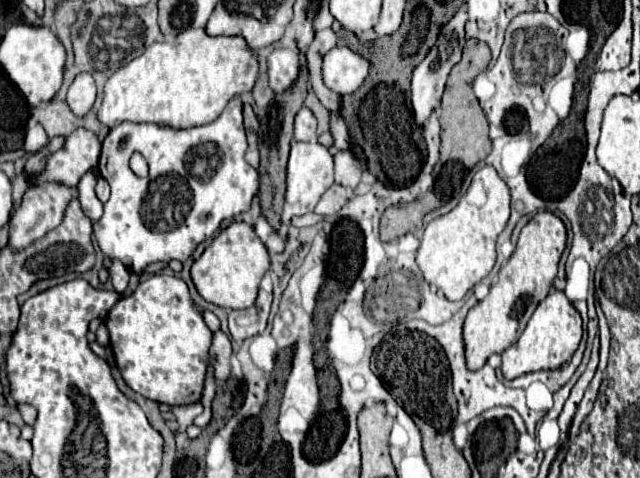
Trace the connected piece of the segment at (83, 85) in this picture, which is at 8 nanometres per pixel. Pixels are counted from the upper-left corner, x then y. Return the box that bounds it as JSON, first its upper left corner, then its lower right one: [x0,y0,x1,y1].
[67,73,97,117]

